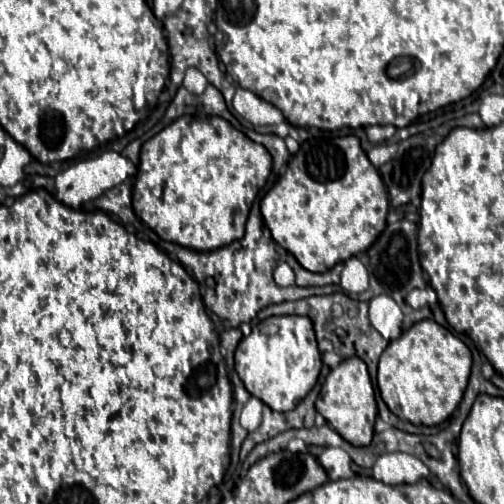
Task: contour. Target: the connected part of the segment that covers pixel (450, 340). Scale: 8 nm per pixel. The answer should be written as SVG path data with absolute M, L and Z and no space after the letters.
M421 320L389 342L379 360L377 386L389 410L411 424L435 426L459 406L471 372L469 348L435 320Z

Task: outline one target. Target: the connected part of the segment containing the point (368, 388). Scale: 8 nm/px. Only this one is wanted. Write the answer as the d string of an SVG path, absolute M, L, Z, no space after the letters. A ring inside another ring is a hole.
M345 358L337 368L333 368L315 402L317 412L353 446L369 446L373 438L373 424L377 418L377 402L373 384L367 372L367 364L361 358Z

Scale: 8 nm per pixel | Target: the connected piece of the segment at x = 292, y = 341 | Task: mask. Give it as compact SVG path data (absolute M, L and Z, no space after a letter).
M277 316L269 322L279 326L279 332L265 336L259 328L243 338L235 350L235 370L245 388L261 398L269 408L277 412L289 412L305 394L315 386L321 372L321 352L317 348L313 324L305 316Z

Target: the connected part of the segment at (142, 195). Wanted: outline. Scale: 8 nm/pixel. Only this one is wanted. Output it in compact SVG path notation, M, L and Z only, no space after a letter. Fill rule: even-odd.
M181 116L141 146L139 168L133 186L133 210L167 242L175 242L199 252L215 250L243 238L251 204L257 192L267 184L269 174L271 154L261 144L249 140L243 132L233 128L227 120L217 116Z

